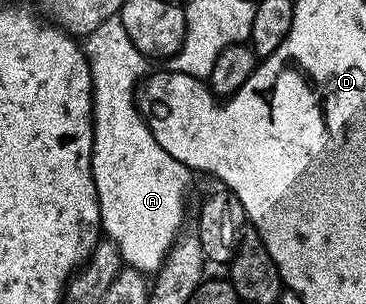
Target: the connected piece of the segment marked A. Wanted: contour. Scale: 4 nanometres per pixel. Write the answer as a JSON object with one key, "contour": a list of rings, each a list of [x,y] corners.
{"contour":[[[119,17],[110,21],[102,21],[98,29],[94,29],[87,35],[82,43],[84,55],[88,58],[90,65],[90,77],[92,78],[92,172],[94,173],[94,185],[98,193],[98,205],[100,206],[100,225],[107,242],[115,243],[116,248],[120,251],[121,260],[127,266],[135,268],[136,271],[145,273],[155,273],[159,271],[168,255],[168,251],[174,245],[174,241],[182,234],[184,223],[184,202],[188,199],[188,178],[190,172],[182,161],[174,161],[158,141],[154,141],[154,133],[150,133],[148,122],[140,116],[140,111],[136,107],[136,93],[142,80],[149,74],[150,63],[143,53],[130,41],[130,33],[126,33],[126,25],[122,25]]]}

